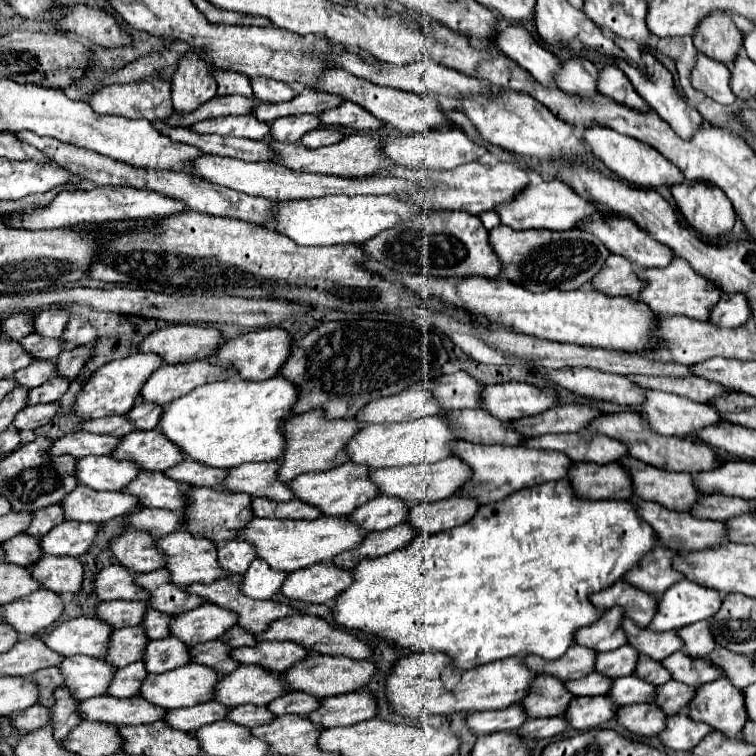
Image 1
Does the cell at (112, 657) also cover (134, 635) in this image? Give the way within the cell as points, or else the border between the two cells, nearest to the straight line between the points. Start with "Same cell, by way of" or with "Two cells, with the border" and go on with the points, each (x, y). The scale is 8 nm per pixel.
Same cell, by way of (117, 640)

